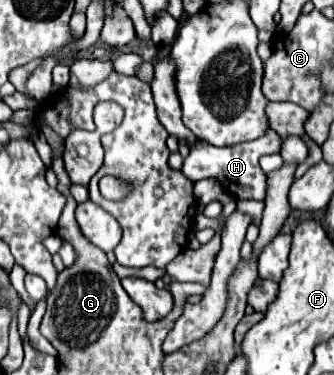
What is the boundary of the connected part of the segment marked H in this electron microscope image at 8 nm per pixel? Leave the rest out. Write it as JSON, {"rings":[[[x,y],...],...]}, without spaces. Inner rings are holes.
{"rings":[[[274,129],[266,131],[266,135],[250,141],[250,143],[238,143],[234,147],[214,147],[210,143],[198,139],[198,143],[194,143],[194,147],[190,147],[190,155],[184,159],[182,173],[192,181],[198,181],[204,177],[216,177],[222,183],[222,187],[236,199],[262,201],[266,195],[266,173],[260,169],[258,159],[262,155],[280,153],[280,147],[282,147],[282,139]]]}

